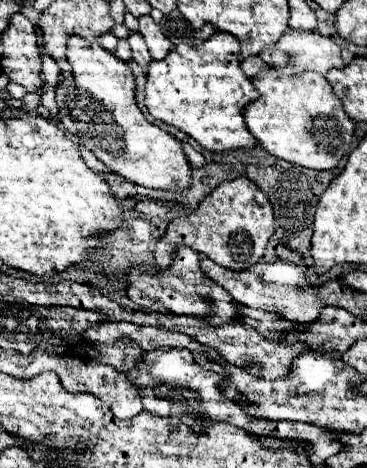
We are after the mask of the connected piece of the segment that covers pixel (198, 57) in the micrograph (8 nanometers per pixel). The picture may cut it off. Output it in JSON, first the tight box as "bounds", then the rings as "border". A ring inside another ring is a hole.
{"bounds":[145,33,259,151],"border":[[[213,33],[207,41],[201,43],[201,47],[185,47],[185,49],[173,49],[169,55],[161,61],[151,61],[145,77],[145,105],[153,119],[159,119],[167,125],[173,125],[193,137],[201,147],[209,151],[225,151],[225,149],[239,149],[239,147],[253,147],[257,141],[247,131],[243,123],[243,105],[249,101],[255,101],[259,97],[257,89],[251,85],[249,77],[239,67],[239,55],[241,47],[237,45],[237,39],[229,33]]]}

